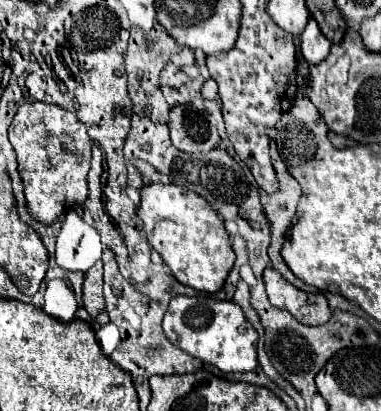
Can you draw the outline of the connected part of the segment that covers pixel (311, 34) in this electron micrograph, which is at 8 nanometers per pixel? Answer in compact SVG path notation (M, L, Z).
M311 18L305 32L301 34L301 52L303 52L305 60L321 62L329 56L329 48L331 48L331 44L325 40L325 36L321 36L317 22Z

